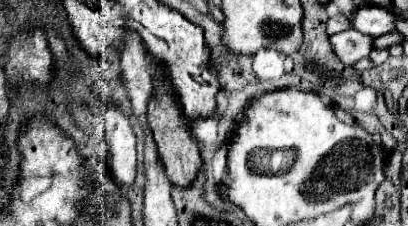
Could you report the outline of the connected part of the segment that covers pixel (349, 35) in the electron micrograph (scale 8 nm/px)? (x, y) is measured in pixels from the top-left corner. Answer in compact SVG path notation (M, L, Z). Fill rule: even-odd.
M347 29L343 33L335 33L329 37L331 41L331 49L333 53L345 63L345 65L353 65L355 61L367 57L373 49L373 39L361 35L355 29Z

